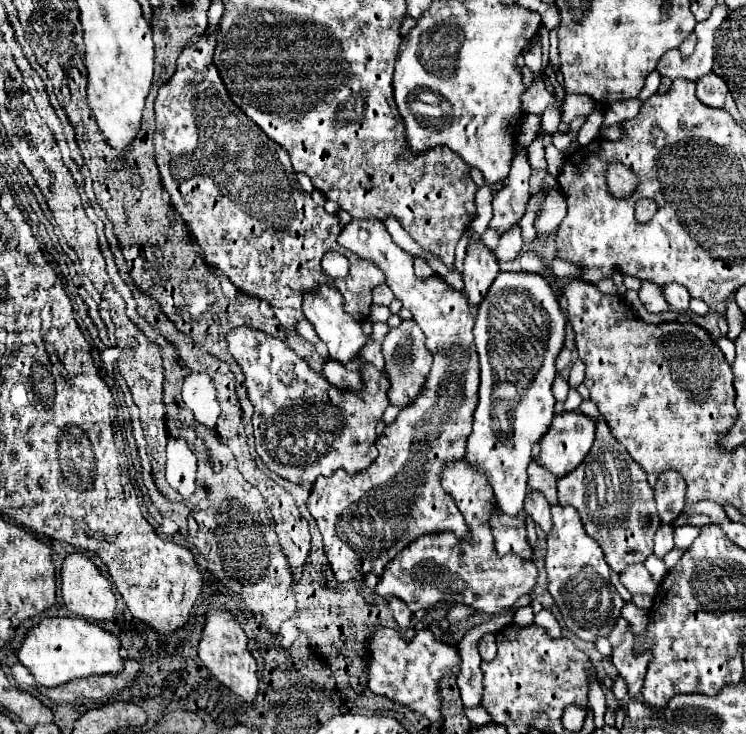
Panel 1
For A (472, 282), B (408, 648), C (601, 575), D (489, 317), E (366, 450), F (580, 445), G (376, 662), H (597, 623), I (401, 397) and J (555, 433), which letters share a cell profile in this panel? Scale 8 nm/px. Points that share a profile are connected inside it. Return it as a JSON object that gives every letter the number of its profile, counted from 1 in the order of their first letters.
{"A":1,"B":2,"C":3,"D":4,"E":5,"F":6,"G":2,"H":3,"I":7,"J":6}

